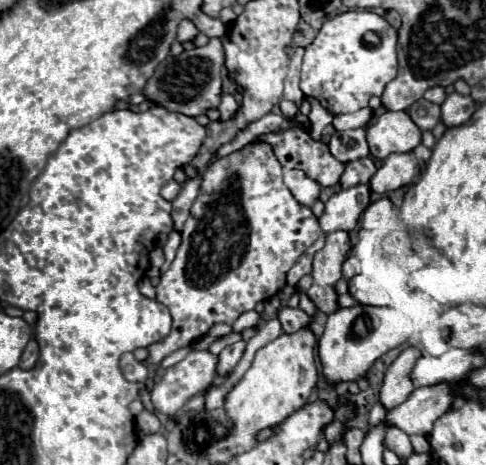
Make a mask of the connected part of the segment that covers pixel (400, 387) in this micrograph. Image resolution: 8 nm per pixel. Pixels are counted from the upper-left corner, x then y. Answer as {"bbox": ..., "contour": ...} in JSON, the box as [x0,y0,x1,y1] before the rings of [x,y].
{"bbox":[381,348,419,410],"contour":[[[407,348],[389,366],[381,388],[381,404],[385,406],[385,410],[393,410],[395,406],[403,404],[411,394],[411,390],[415,388],[411,382],[411,372],[417,358],[419,358],[419,352],[415,348]]]}

